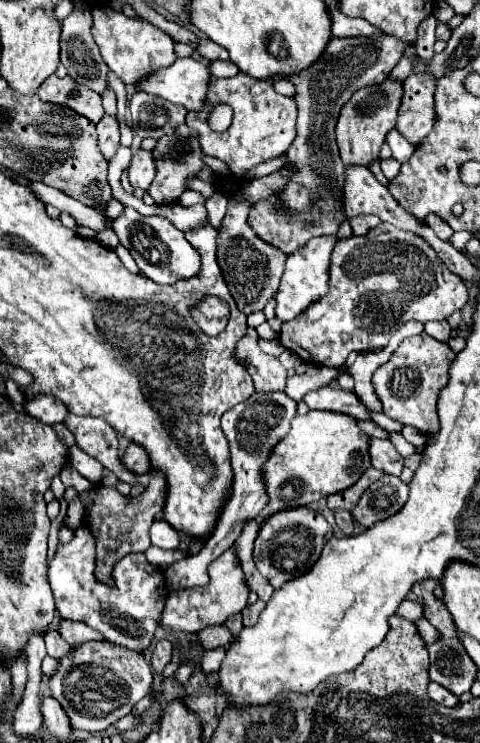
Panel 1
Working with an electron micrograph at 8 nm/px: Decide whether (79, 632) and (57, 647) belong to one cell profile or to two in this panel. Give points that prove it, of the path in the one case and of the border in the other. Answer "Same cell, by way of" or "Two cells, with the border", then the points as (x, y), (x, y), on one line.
Two cells, with the border (60, 621), (58, 629), (59, 634), (64, 638), (64, 641), (66, 641), (66, 643), (69, 643), (71, 646)

